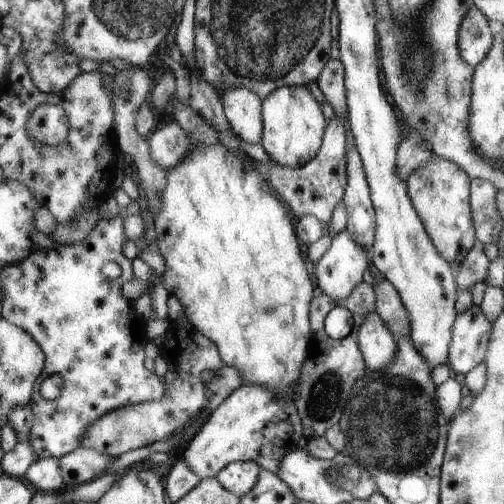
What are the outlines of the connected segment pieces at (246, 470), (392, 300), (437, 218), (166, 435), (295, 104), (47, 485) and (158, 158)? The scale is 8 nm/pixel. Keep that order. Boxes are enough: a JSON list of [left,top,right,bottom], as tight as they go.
[[215,461,262,498],[374,279,410,341],[405,155,476,265],[82,316,224,455],[261,85,327,168],[25,457,65,494],[147,121,192,169]]

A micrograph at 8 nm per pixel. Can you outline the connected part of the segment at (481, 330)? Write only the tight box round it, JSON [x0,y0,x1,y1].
[447,305,494,375]

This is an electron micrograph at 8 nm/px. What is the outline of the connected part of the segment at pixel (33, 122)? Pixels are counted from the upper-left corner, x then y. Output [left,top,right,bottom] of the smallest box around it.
[28,104,70,144]

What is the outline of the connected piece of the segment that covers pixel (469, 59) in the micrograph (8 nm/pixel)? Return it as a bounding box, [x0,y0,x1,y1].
[459,6,493,68]

